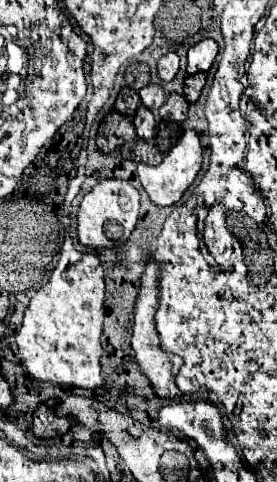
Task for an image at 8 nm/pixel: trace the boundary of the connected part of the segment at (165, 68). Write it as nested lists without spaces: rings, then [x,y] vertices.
[[[168,53],[158,61],[158,77],[162,81],[172,81],[174,75],[178,73],[178,55],[176,53]]]

